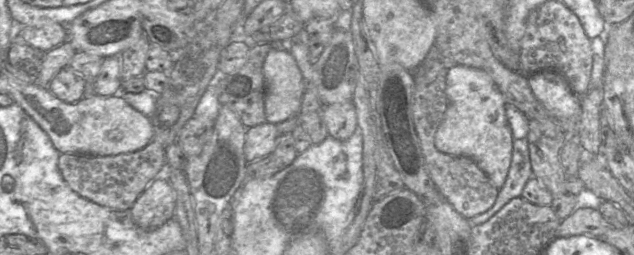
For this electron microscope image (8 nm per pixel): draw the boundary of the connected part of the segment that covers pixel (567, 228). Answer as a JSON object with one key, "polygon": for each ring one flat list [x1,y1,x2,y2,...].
{"polygon":[[575,209,569,216,561,220,556,237,588,235,602,237,609,228,615,228,597,209]]}

